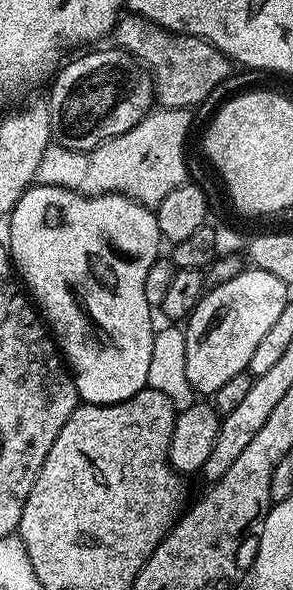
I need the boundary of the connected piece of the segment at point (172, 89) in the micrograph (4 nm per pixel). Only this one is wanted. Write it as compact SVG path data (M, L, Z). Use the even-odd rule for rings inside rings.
M123 16L116 22L113 31L114 45L120 51L132 54L137 61L143 62L148 70L149 81L153 91L153 98L160 107L181 110L184 108L195 108L198 102L203 102L227 77L231 74L233 63L227 55L223 54L213 44L209 44L204 38L188 38L185 34L172 34L170 30L164 30L155 22L138 16Z

